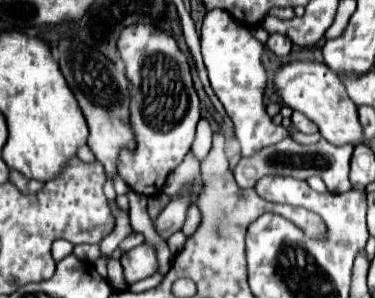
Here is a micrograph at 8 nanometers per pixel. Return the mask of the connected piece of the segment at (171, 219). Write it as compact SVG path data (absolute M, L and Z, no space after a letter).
M201 186L195 188L195 196L193 196L193 198L183 196L183 198L179 198L179 200L171 200L171 202L165 206L165 210L153 220L153 228L155 228L155 232L157 232L163 240L167 240L173 232L181 230L181 226L183 226L183 222L185 222L187 206L189 206L191 202L195 202L195 198L197 198L199 192L201 192Z

